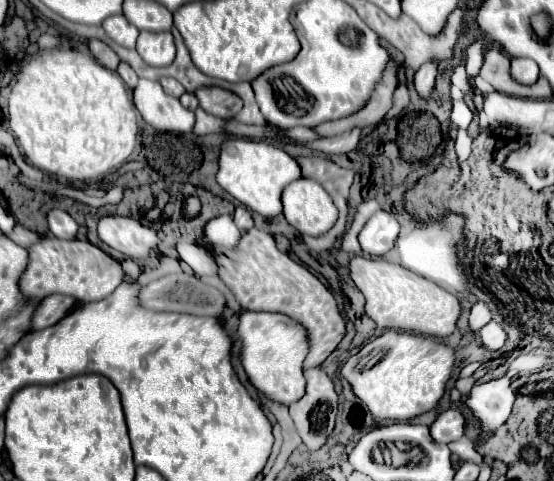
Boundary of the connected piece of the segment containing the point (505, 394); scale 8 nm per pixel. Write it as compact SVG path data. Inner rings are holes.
M503 376L487 384L475 384L469 398L483 398L467 400L467 406L480 422L479 439L485 442L511 414L511 406L515 400L515 392L511 390L511 378Z

